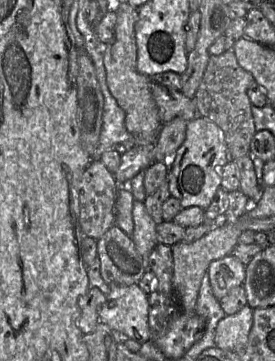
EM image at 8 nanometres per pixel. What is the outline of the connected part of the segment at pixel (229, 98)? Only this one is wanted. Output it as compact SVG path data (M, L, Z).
M227 50L220 55L210 56L195 94L198 114L213 121L224 132L230 160L250 153L250 143L257 132L248 96L248 88L253 81L253 76L239 65L234 50Z

